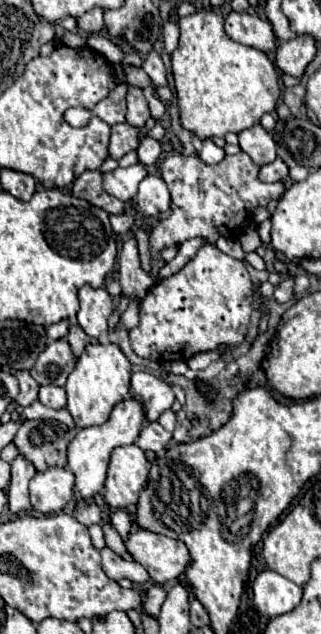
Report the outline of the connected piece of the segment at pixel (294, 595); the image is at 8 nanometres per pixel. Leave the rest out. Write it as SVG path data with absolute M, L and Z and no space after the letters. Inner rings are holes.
M261 571L253 581L253 601L261 615L279 617L293 611L301 601L303 589L275 571Z

